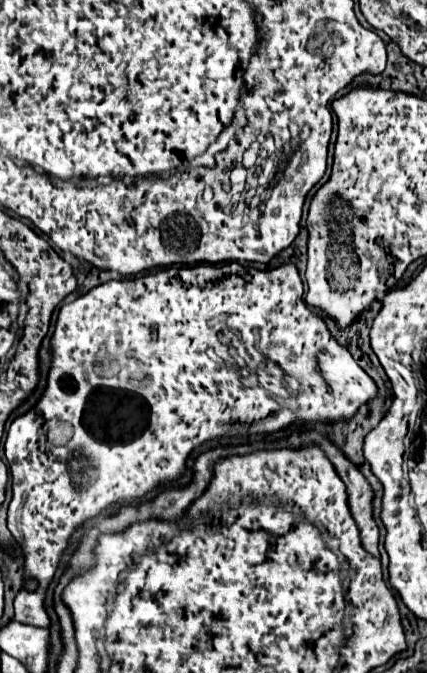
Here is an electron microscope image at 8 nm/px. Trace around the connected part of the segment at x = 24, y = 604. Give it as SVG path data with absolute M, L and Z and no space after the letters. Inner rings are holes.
M235 262L223 264L221 268L207 264L193 268L169 268L127 280L109 280L65 304L51 336L51 370L47 374L49 388L43 390L39 402L29 412L13 420L4 444L13 493L7 528L11 530L23 556L23 580L37 582L35 590L27 590L23 586L16 595L13 606L17 622L37 628L51 626L45 610L47 588L53 582L63 552L69 548L73 532L87 520L113 508L113 504L145 498L155 486L181 478L191 452L207 440L267 434L267 426L259 426L263 396L257 396L257 392L243 382L231 382L231 372L205 354L209 346L215 346L219 332L227 328L233 332L239 330L237 334L241 336L241 342L253 342L255 350L279 364L289 376L287 384L291 388L295 386L295 392L299 394L297 404L295 394L289 394L291 410L283 414L283 422L279 422L279 426L271 426L271 434L287 430L307 418L311 418L307 422L347 420L379 394L375 382L323 382L323 386L327 386L323 394L315 394L315 386L307 382L305 368L301 370L301 358L307 362L307 354L315 354L317 368L361 366L353 360L347 348L337 344L323 318L319 318L317 312L303 302L303 282L293 264L283 264L263 272ZM101 354L115 358L119 372L103 372L99 368L103 358ZM295 406L299 406L303 420L295 420ZM59 420L67 420L75 426L75 436L67 446L53 446L47 442L47 424Z

